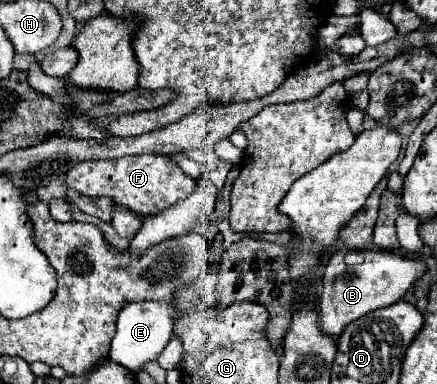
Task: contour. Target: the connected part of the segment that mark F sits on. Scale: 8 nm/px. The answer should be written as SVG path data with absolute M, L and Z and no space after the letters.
M136 154L114 160L82 160L66 174L66 186L84 196L108 196L126 206L136 216L156 216L172 204L186 200L196 186L196 180L186 176L182 168L166 154Z

